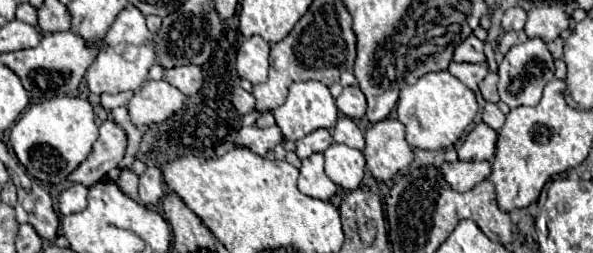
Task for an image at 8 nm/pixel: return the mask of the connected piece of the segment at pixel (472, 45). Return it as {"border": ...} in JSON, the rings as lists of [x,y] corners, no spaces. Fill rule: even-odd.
{"border":[[[470,35],[454,51],[454,61],[458,61],[458,63],[462,63],[462,61],[466,61],[466,63],[486,63],[484,41],[480,41],[476,35]]]}

